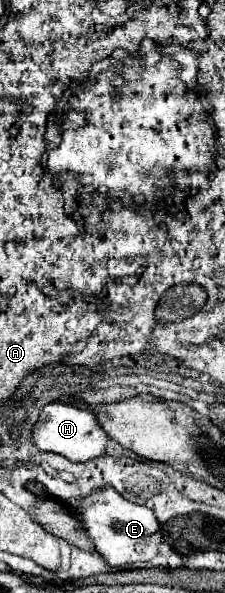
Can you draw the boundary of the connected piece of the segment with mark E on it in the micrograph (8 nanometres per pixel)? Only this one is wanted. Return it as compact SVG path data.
M104 487L86 497L78 507L78 519L96 543L96 551L112 567L128 567L136 561L152 561L158 555L158 545L164 541L162 525L154 513L142 505L126 501L112 487Z

